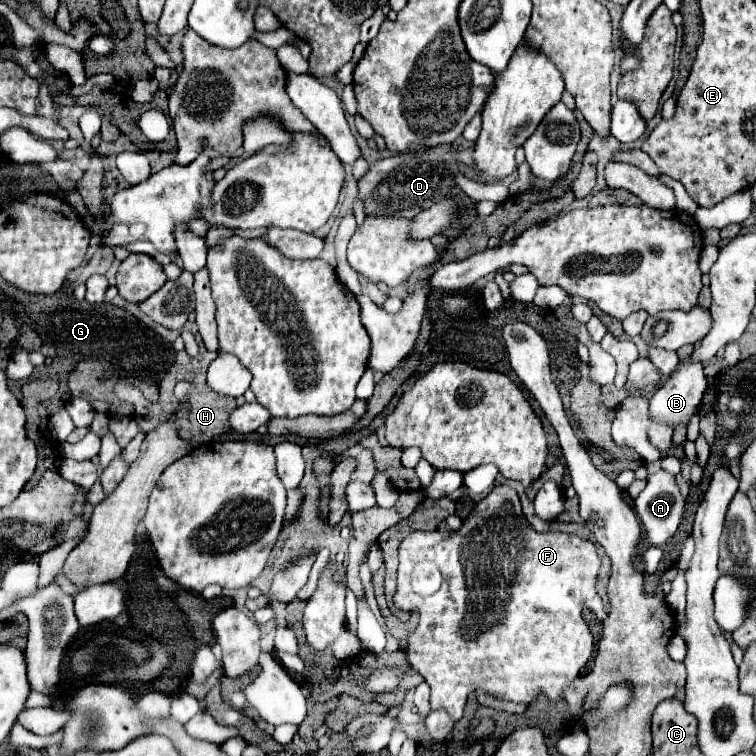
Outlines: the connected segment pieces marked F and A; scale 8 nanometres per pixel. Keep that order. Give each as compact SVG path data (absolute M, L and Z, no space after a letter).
M497 485L473 509L473 513L467 517L467 521L463 523L463 527L459 531L455 531L455 533L445 533L445 531L439 531L439 529L437 531L427 531L427 533L415 531L407 539L403 539L403 543L399 547L399 577L397 577L397 591L393 595L393 601L395 601L393 605L399 607L399 609L417 609L419 615L421 615L417 629L413 633L409 633L409 637L407 637L407 645L405 645L403 653L405 653L405 661L407 661L409 669L423 675L425 681L429 683L429 687L431 687L431 707L433 709L445 709L445 711L449 711L449 715L455 721L459 721L463 717L467 695L477 689L483 689L483 691L489 691L489 693L499 695L503 699L509 699L509 701L515 701L515 703L525 703L525 705L533 703L539 697L539 693L549 697L549 699L561 699L563 687L583 673L587 661L593 655L593 635L589 631L587 621L583 619L583 609L593 611L601 621L605 619L605 609L603 609L601 597L597 595L597 589L595 589L599 567L601 567L601 561L599 561L597 549L591 541L581 539L577 535L559 533L559 531L557 533L553 533L553 531L551 533L533 531L525 521L517 491L511 489L509 485Z
M663 469L647 479L647 487L635 499L635 513L645 525L649 545L663 545L679 527L683 515L683 497L671 473Z

